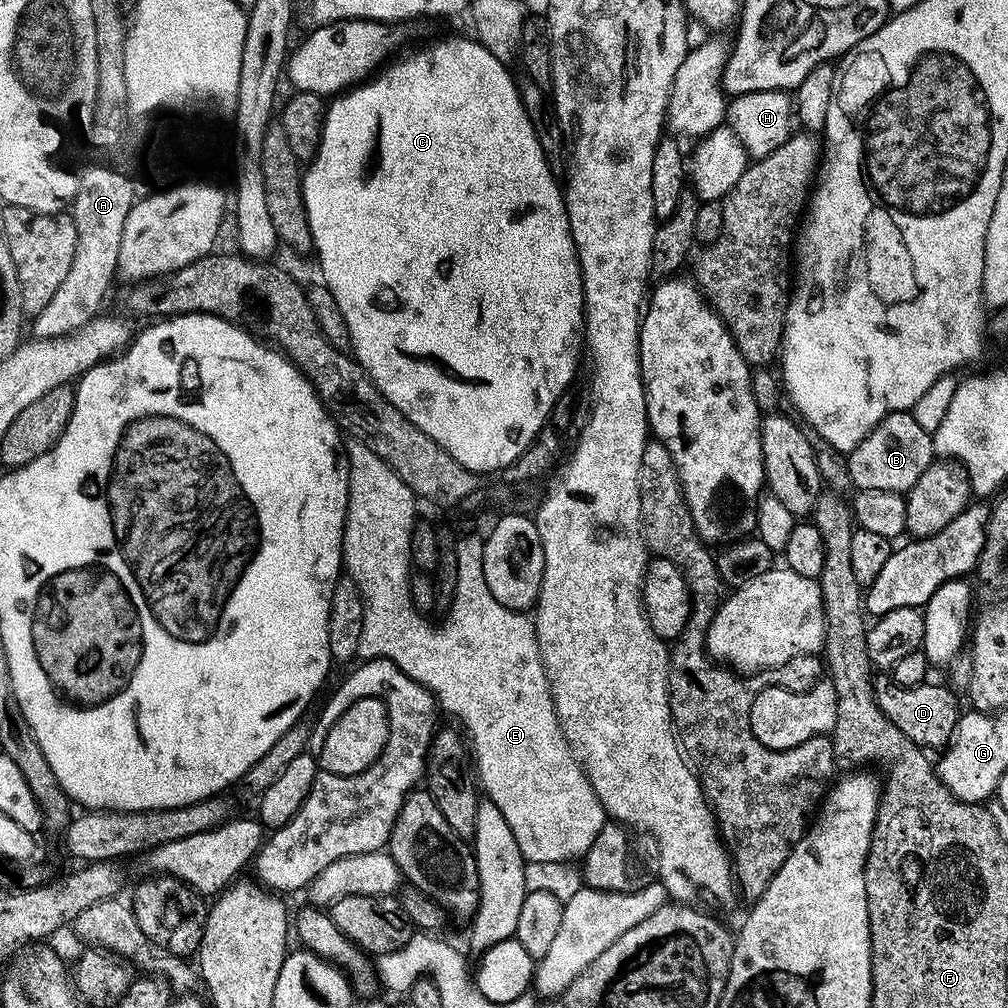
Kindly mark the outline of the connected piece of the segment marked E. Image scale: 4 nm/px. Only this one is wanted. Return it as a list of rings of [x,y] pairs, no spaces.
[[[356,440],[351,446],[348,446],[346,455],[348,458],[348,506],[347,520],[344,523],[344,554],[342,562],[346,567],[347,575],[351,576],[352,580],[358,584],[360,593],[363,596],[362,642],[356,651],[357,657],[361,661],[385,659],[397,664],[406,675],[424,685],[436,697],[437,701],[442,705],[443,711],[445,708],[446,711],[453,712],[464,723],[465,729],[463,728],[463,731],[470,741],[470,752],[474,757],[474,772],[478,777],[481,789],[500,808],[504,818],[508,820],[508,824],[526,862],[575,861],[579,857],[580,850],[587,850],[593,844],[595,838],[601,832],[602,826],[607,823],[608,815],[556,713],[556,707],[552,701],[552,687],[548,685],[548,675],[542,662],[541,648],[538,646],[535,621],[527,613],[519,609],[502,606],[494,598],[494,594],[490,593],[490,588],[486,582],[484,583],[484,596],[480,596],[480,598],[464,598],[464,602],[458,602],[456,608],[450,608],[450,611],[439,621],[441,623],[436,626],[428,621],[428,618],[413,606],[410,583],[412,570],[410,540],[412,529],[416,523],[416,516],[414,516],[415,493],[412,488],[402,482],[401,476],[384,459],[374,454],[363,442]]]

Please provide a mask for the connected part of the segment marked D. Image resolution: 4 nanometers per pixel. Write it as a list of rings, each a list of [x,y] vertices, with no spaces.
[[[880,674],[873,679],[872,690],[876,705],[886,719],[913,744],[925,749],[943,749],[955,730],[956,722],[962,715],[962,707],[956,699],[957,693],[951,687],[925,682],[913,688],[893,684],[887,675]]]

